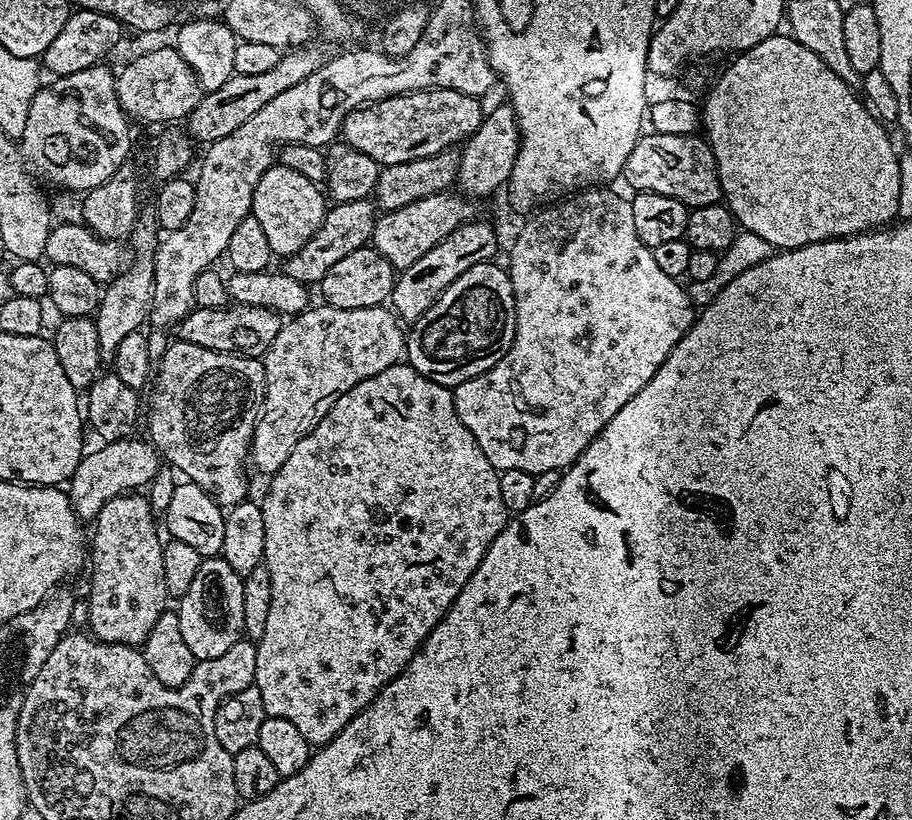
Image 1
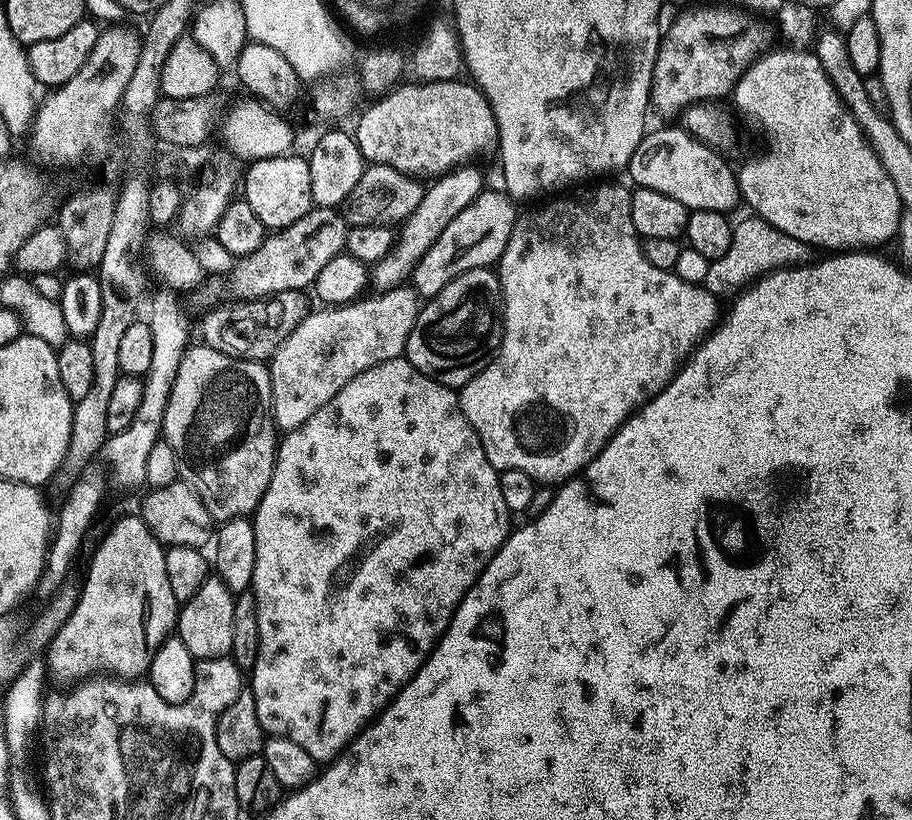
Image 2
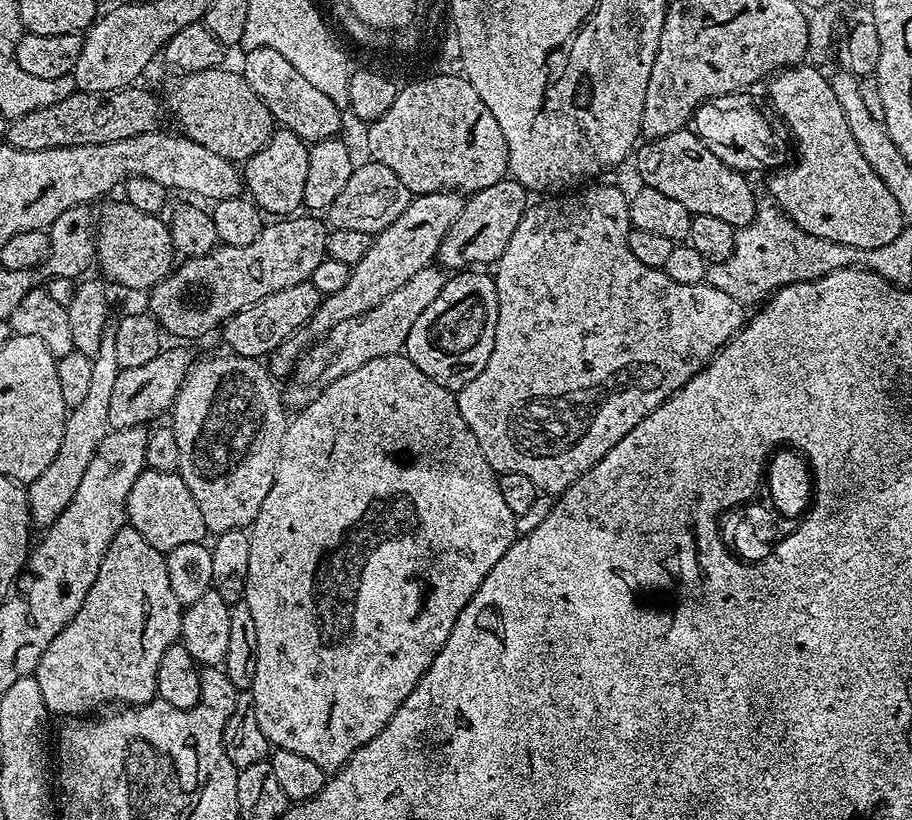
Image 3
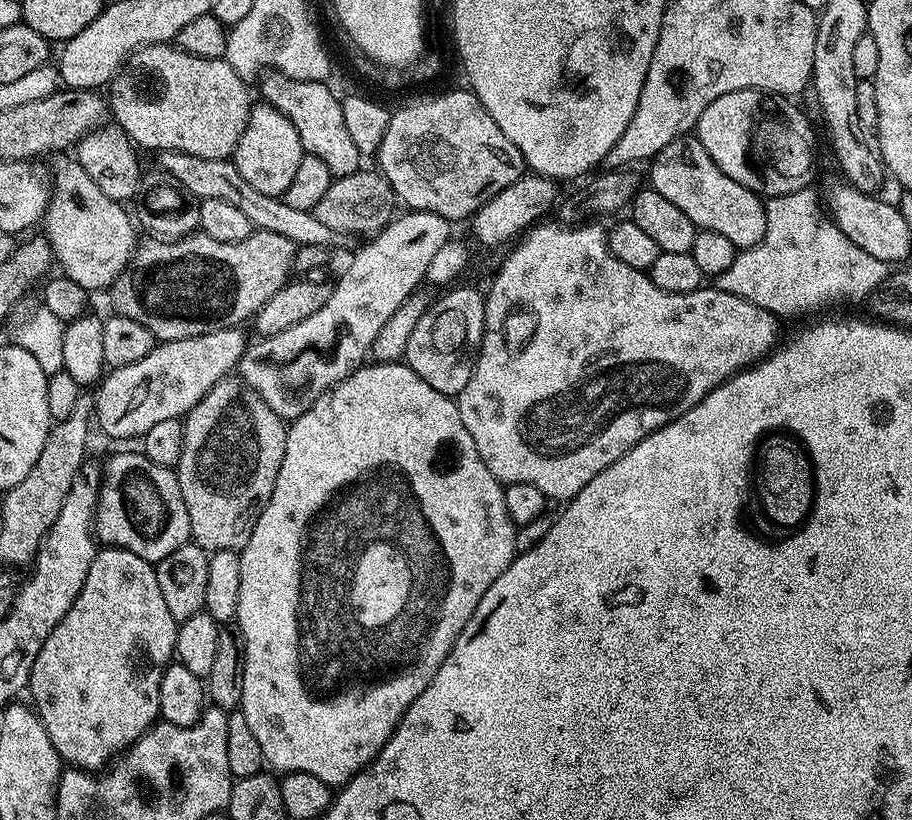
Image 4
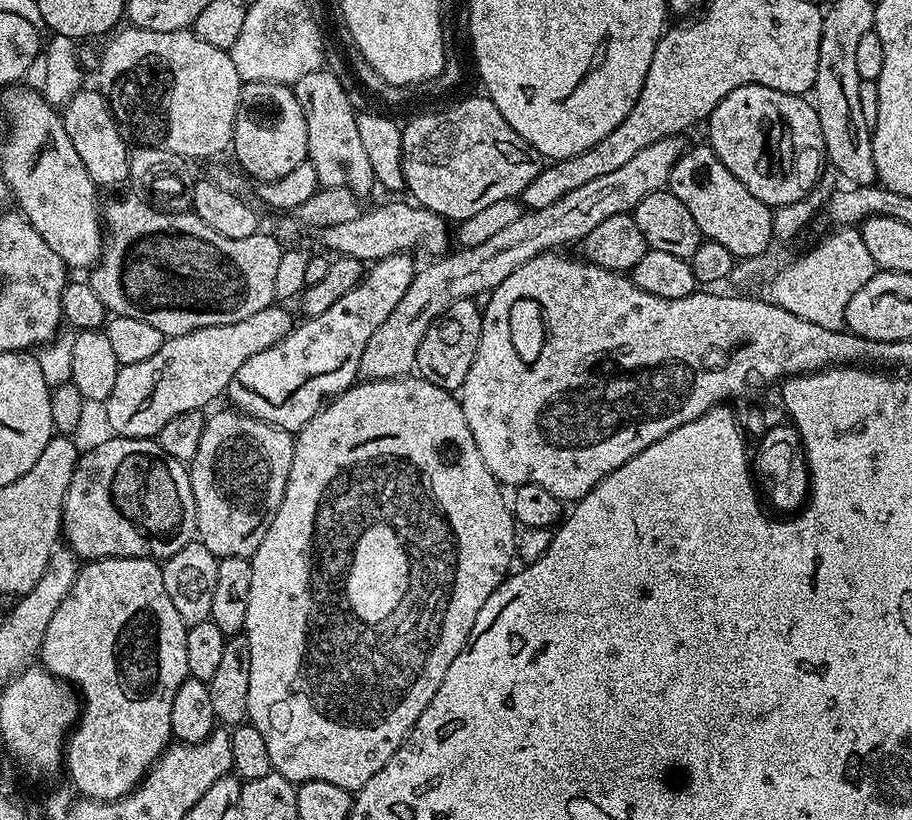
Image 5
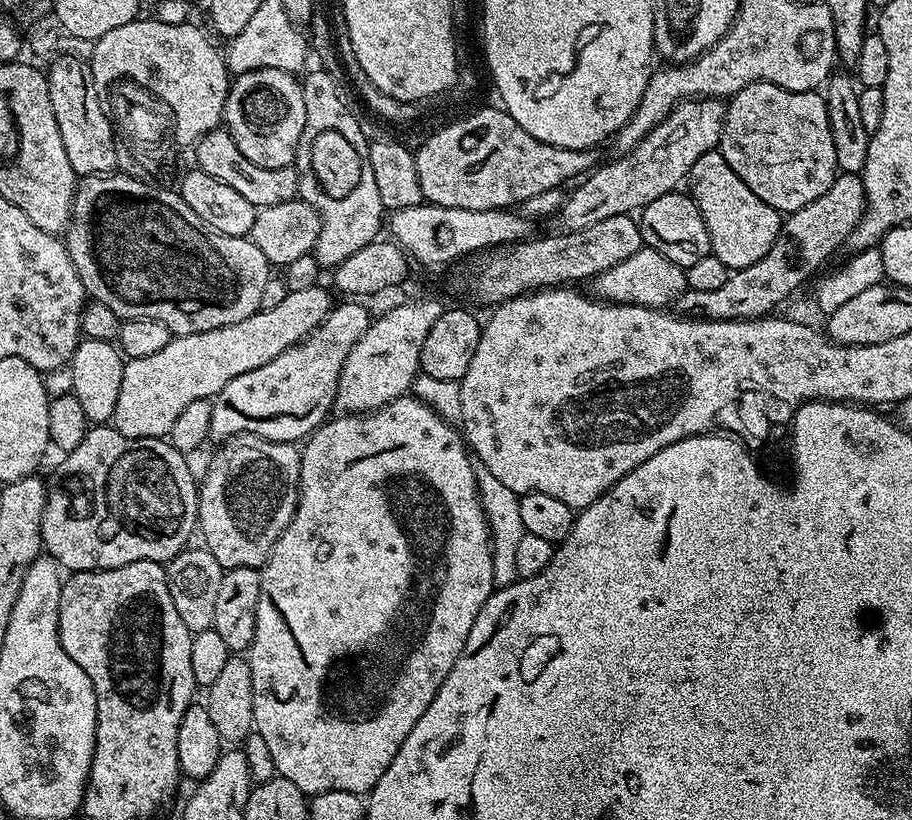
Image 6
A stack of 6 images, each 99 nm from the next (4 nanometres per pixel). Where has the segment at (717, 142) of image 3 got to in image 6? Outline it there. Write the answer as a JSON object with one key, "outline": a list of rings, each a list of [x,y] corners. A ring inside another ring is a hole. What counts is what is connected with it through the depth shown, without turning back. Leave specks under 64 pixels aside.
{"outline":[[[765,80],[746,85],[727,101],[718,150],[734,174],[738,174],[738,178],[742,178],[742,182],[762,198],[762,202],[781,214],[797,212],[806,206],[806,202],[814,202],[814,198],[826,194],[838,175],[828,101],[819,91],[791,92]]]}

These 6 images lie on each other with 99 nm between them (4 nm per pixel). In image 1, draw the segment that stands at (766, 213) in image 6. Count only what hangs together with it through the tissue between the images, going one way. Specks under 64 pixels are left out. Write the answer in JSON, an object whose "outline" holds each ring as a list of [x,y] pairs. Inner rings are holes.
{"outline":[[[678,134],[641,135],[640,141],[630,150],[622,180],[636,192],[666,194],[666,198],[678,198],[688,209],[719,204],[722,200],[718,166],[707,139]]]}

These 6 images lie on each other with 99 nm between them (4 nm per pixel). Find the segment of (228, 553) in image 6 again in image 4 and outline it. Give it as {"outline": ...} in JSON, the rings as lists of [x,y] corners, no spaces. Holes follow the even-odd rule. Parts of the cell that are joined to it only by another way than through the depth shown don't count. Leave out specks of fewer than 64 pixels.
{"outline":[[[229,374],[219,380],[186,413],[183,421],[182,458],[174,471],[182,490],[182,502],[186,502],[186,514],[190,514],[191,539],[209,554],[218,550],[235,552],[250,542],[250,534],[254,534],[254,526],[266,502],[270,502],[270,494],[274,494],[274,482],[282,466],[282,454],[286,454],[288,429],[285,421],[260,393],[236,374]]]}

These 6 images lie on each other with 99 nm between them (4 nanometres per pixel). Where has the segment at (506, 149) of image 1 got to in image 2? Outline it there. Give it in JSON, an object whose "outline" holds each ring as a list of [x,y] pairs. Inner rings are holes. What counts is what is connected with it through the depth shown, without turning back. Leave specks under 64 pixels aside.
{"outline":[[[472,167],[454,168],[431,183],[434,185],[427,187],[422,202],[418,202],[418,210],[414,210],[414,214],[410,214],[408,219],[403,221],[399,229],[401,232],[398,232],[398,239],[391,251],[374,266],[374,284],[377,284],[377,289],[401,287],[411,277],[422,254],[426,254],[426,250],[434,246],[438,234],[442,234],[442,230],[446,230],[446,226],[450,226],[450,222],[454,222],[454,218],[458,218],[458,214],[462,214],[462,210],[466,210],[466,206],[470,206],[470,202],[474,202],[480,192],[485,191],[483,174]]]}

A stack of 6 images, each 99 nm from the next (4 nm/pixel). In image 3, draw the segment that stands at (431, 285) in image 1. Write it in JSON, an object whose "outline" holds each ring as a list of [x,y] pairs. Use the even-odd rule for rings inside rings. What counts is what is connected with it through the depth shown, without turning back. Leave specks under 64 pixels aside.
{"outline":[[[511,178],[499,180],[494,186],[486,186],[486,190],[471,193],[465,199],[462,214],[458,214],[454,226],[450,226],[446,238],[440,244],[439,263],[448,270],[495,265],[510,242],[510,234],[514,234],[518,222],[522,222],[522,214],[530,203],[528,196],[526,189]]]}

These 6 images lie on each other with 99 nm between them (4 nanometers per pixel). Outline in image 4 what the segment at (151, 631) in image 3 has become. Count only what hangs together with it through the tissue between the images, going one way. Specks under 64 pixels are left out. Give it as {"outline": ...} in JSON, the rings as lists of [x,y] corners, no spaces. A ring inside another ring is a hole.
{"outline":[[[101,547],[97,551],[94,562],[90,562],[90,574],[86,574],[86,583],[82,585],[82,594],[78,594],[78,598],[74,598],[74,606],[70,606],[70,610],[66,610],[66,618],[62,618],[62,622],[58,622],[58,626],[54,626],[50,638],[46,638],[42,650],[38,650],[38,658],[34,658],[32,672],[28,675],[28,688],[30,693],[32,692],[33,700],[31,703],[34,705],[40,721],[44,723],[44,729],[54,750],[58,750],[61,761],[85,770],[103,769],[117,753],[127,748],[129,744],[133,744],[143,732],[147,732],[153,724],[157,723],[160,715],[162,674],[174,660],[177,627],[178,621],[170,614],[170,606],[166,606],[166,598],[162,598],[162,589],[158,586],[153,561],[138,558],[138,554],[125,548]]]}

